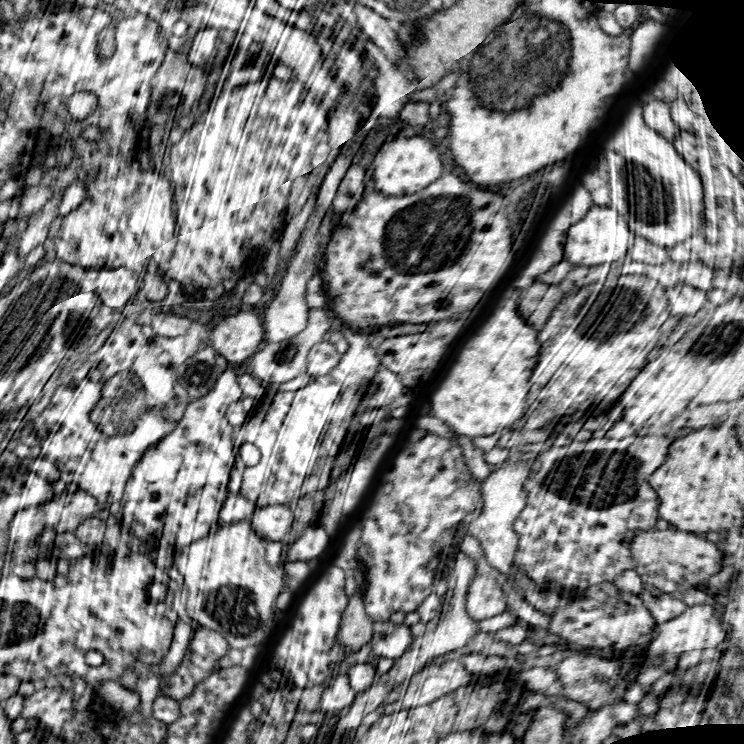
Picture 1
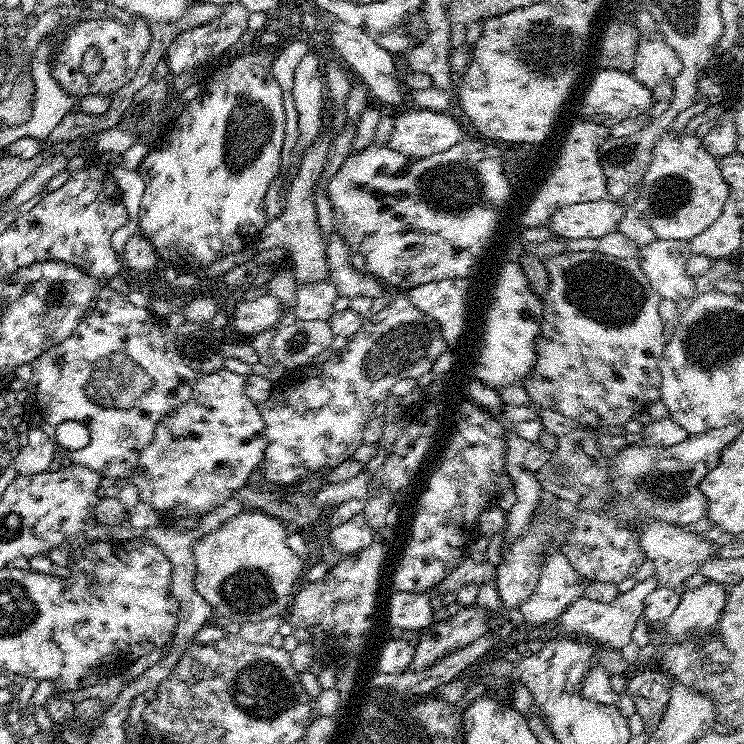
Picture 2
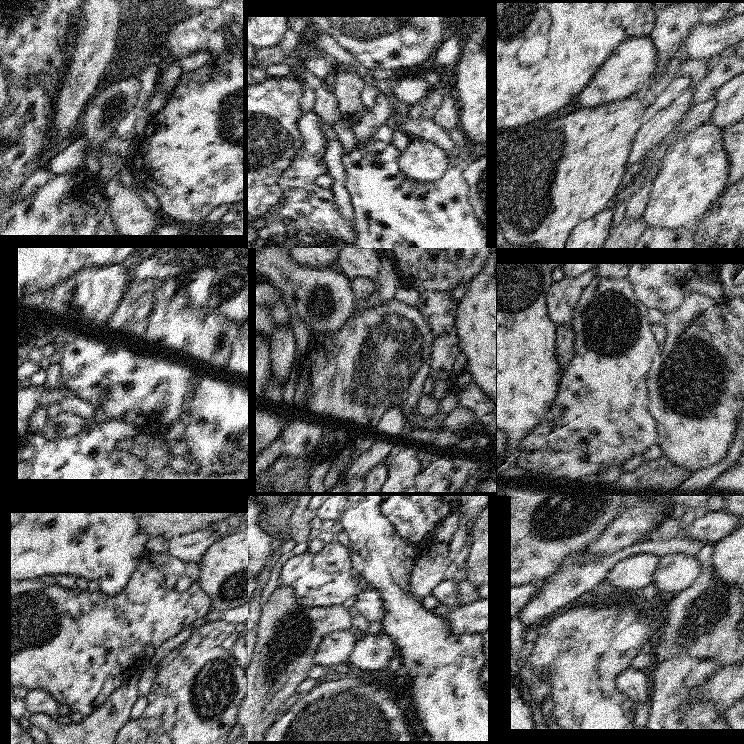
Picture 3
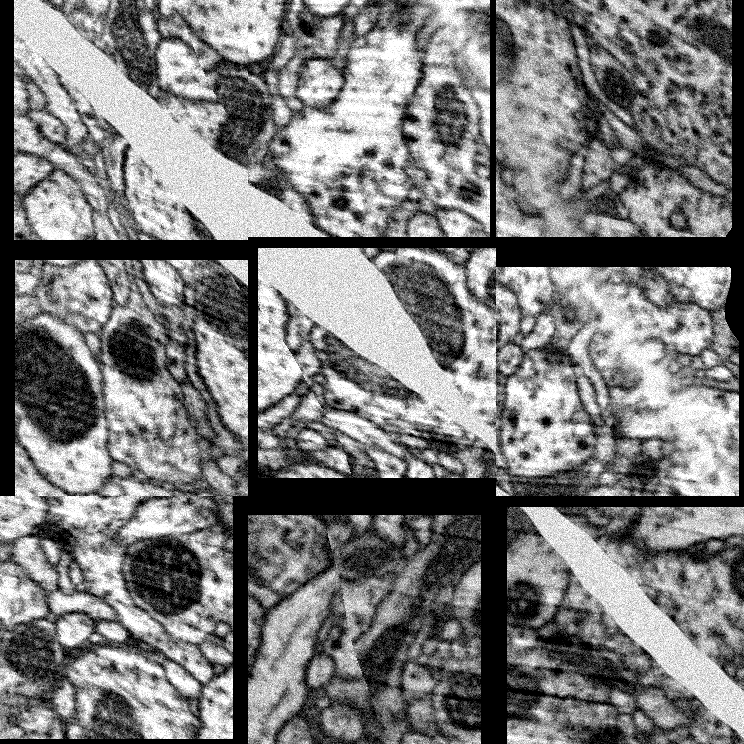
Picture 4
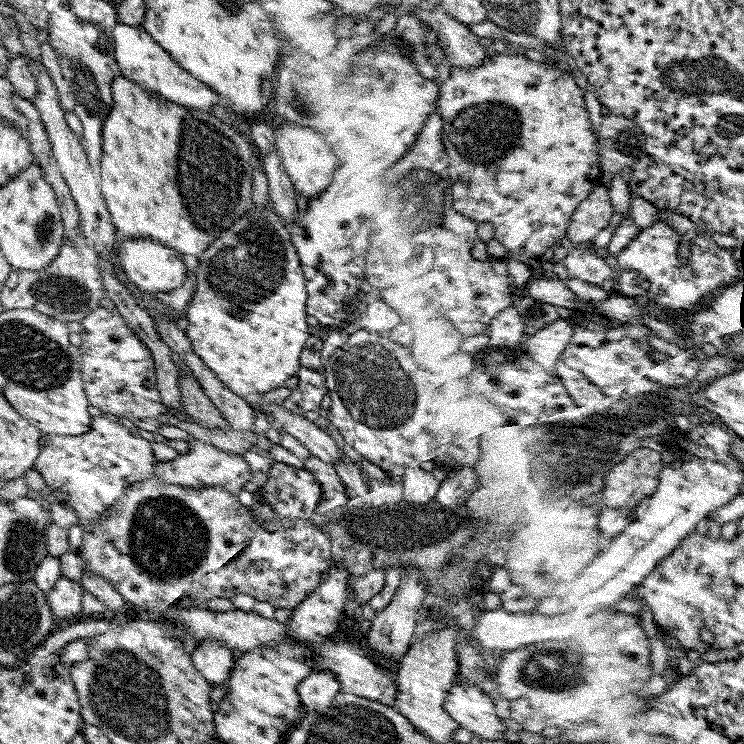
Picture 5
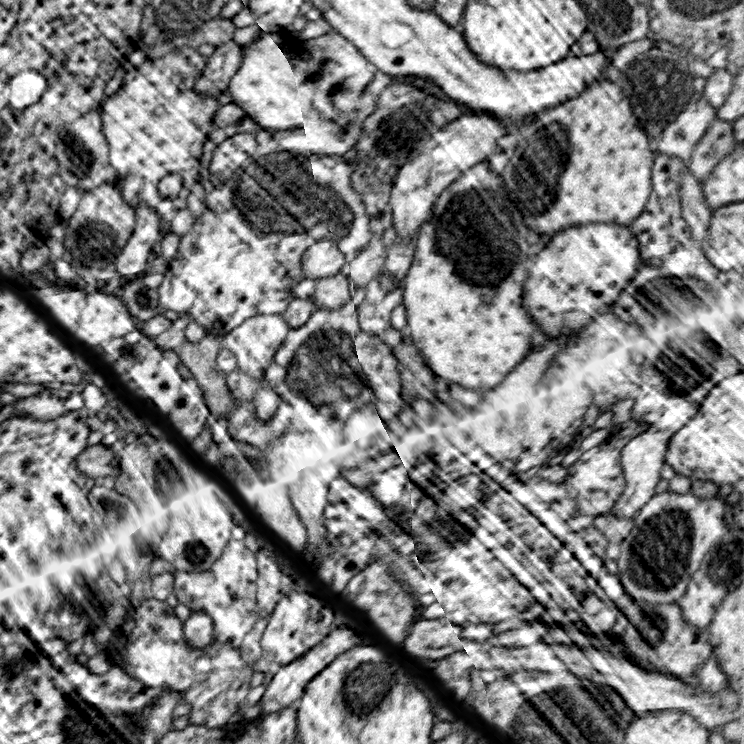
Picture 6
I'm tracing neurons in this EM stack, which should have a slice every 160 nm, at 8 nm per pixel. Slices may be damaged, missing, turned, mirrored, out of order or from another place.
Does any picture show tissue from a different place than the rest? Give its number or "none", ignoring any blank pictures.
none

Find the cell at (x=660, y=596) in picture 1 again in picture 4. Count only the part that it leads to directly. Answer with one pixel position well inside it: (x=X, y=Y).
(x=74, y=629)

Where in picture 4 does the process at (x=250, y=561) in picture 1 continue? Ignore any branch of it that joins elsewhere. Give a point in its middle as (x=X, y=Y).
(x=529, y=579)

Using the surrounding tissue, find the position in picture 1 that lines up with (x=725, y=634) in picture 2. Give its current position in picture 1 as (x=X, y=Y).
(x=736, y=629)

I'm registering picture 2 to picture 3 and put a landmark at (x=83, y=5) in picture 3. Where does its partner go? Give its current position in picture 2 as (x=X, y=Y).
(x=101, y=28)

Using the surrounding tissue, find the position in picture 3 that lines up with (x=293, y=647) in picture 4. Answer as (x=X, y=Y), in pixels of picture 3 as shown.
(x=383, y=574)

